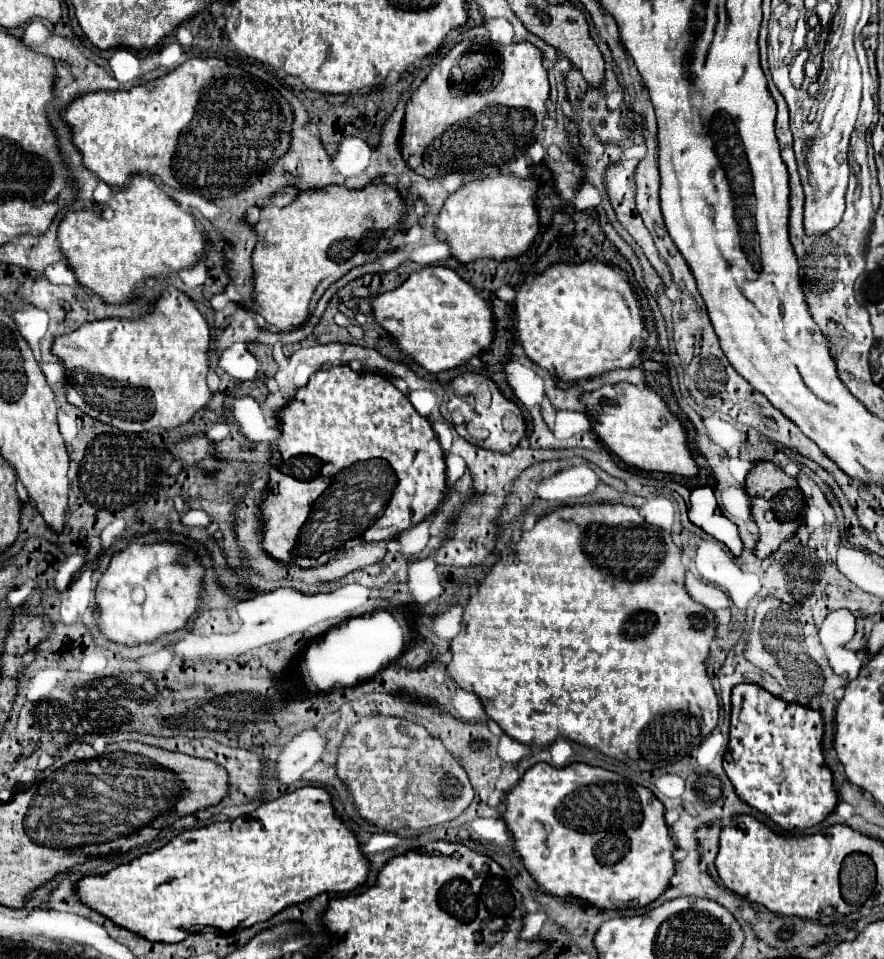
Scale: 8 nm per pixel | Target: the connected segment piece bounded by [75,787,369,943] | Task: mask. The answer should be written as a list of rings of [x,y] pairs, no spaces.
[[[301,787],[275,801],[261,803],[249,815],[183,831],[157,851],[107,873],[83,877],[75,883],[75,893],[83,905],[147,941],[179,943],[191,933],[227,935],[243,931],[319,893],[347,893],[365,883],[367,873],[369,863],[359,849],[357,837],[335,815],[327,791],[321,787]]]

